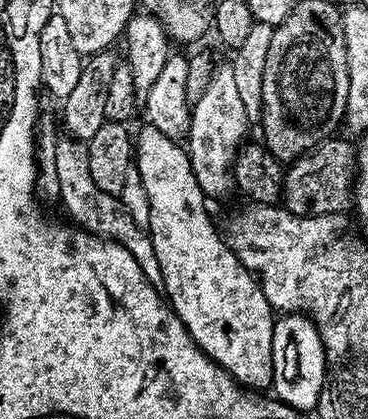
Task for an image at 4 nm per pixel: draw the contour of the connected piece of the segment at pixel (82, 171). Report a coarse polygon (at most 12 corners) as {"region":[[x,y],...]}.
{"region":[[58,138],[55,164],[72,220],[124,245],[146,279],[161,270],[148,230],[95,185],[86,144]]}

